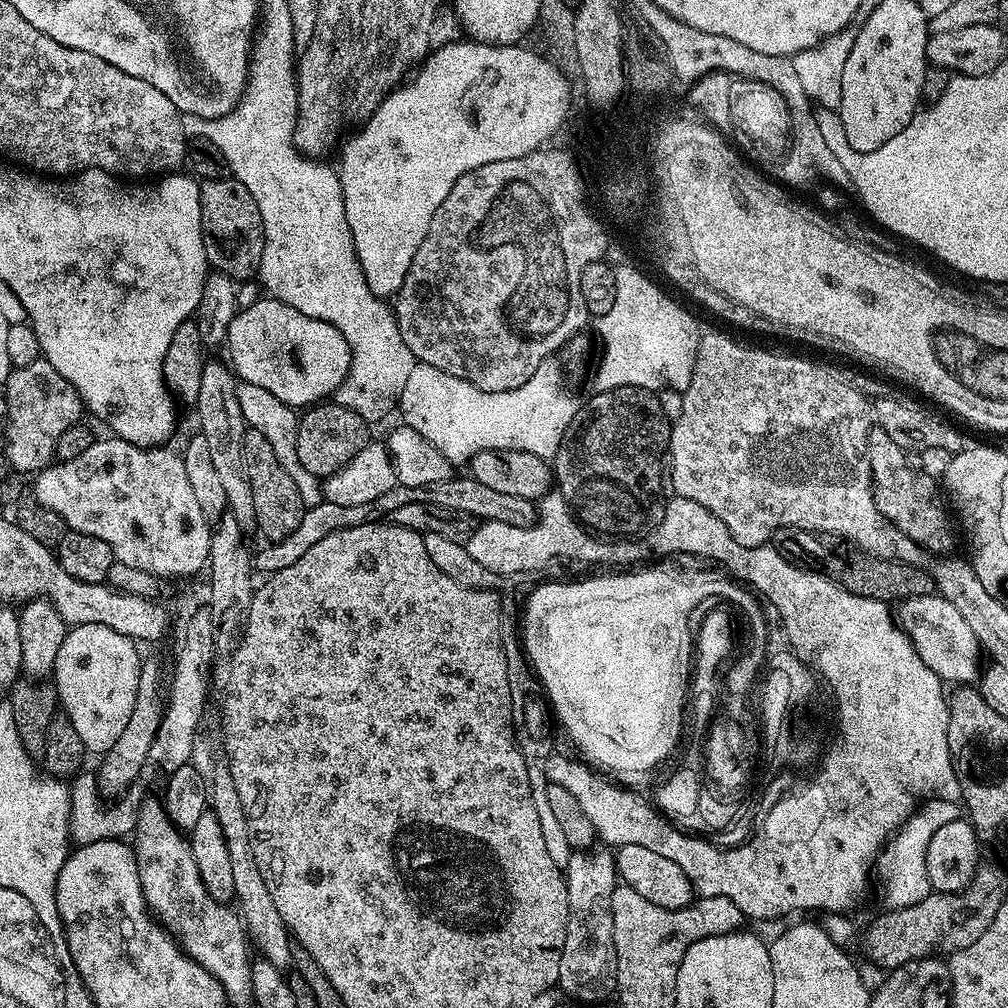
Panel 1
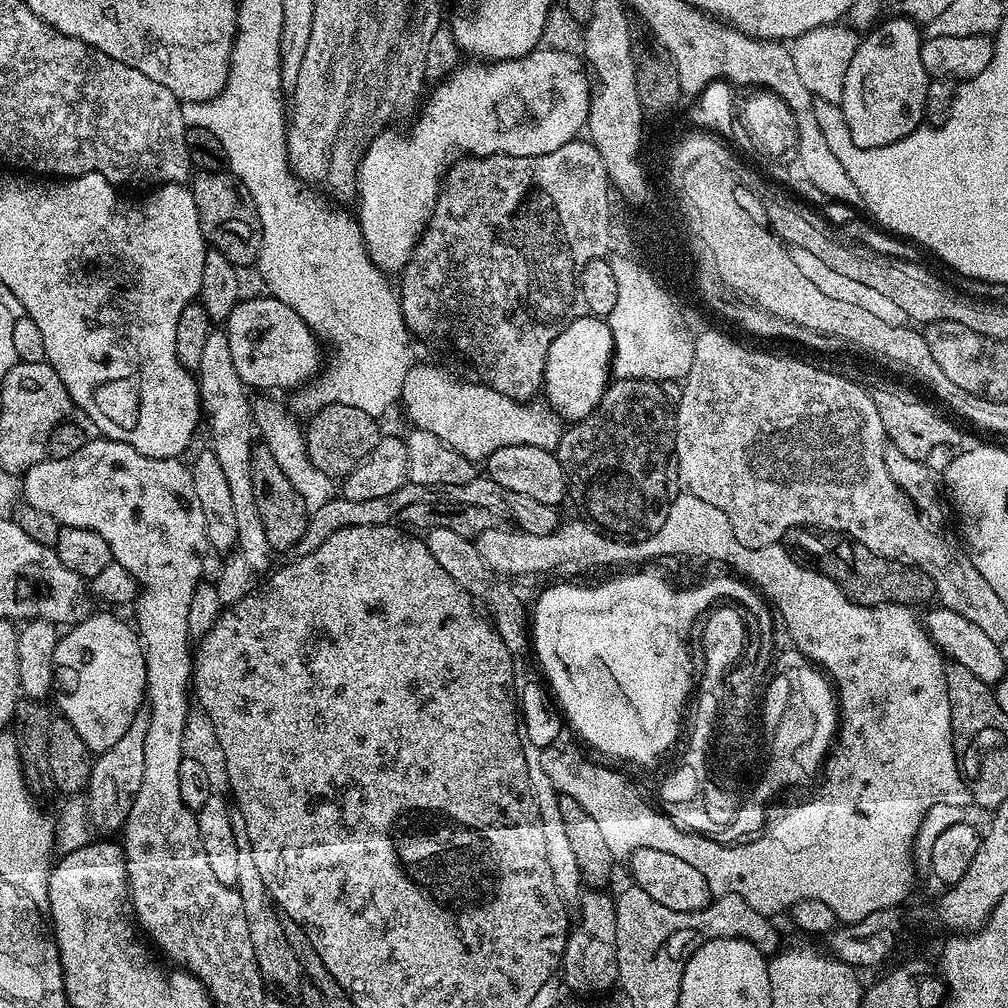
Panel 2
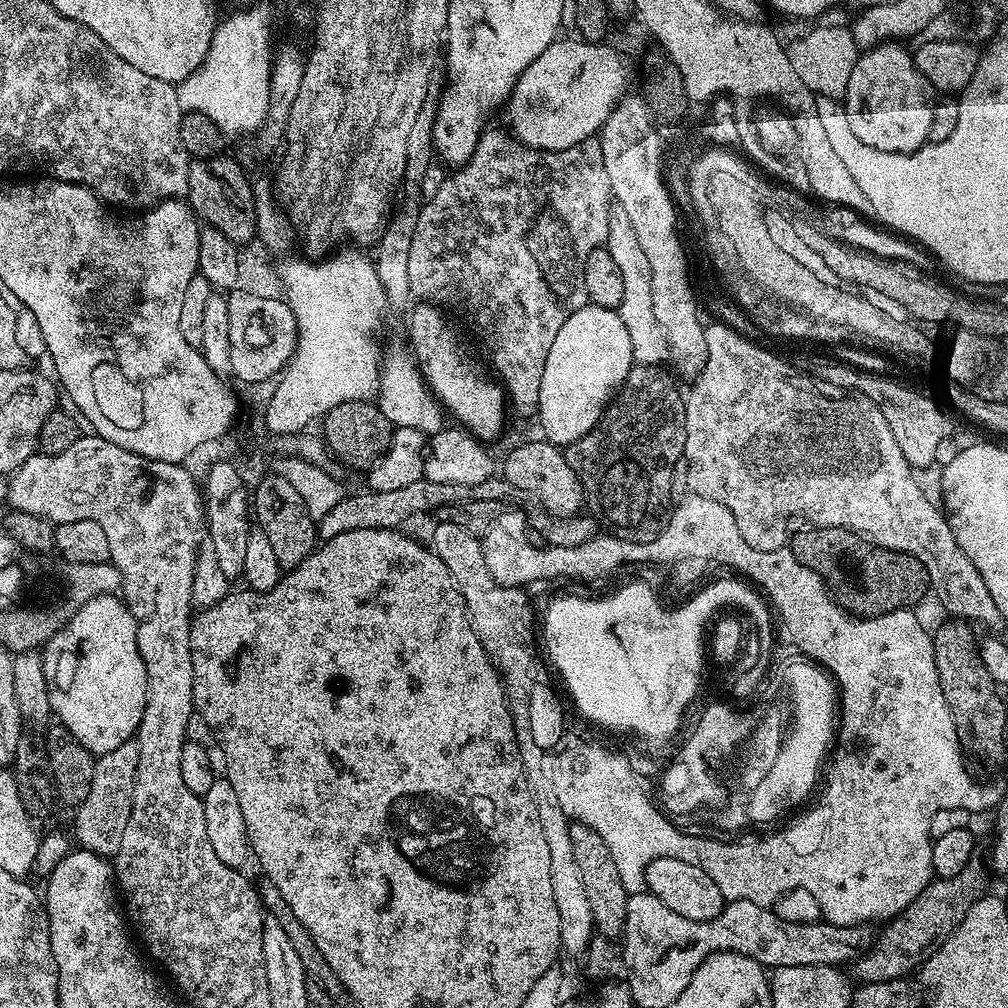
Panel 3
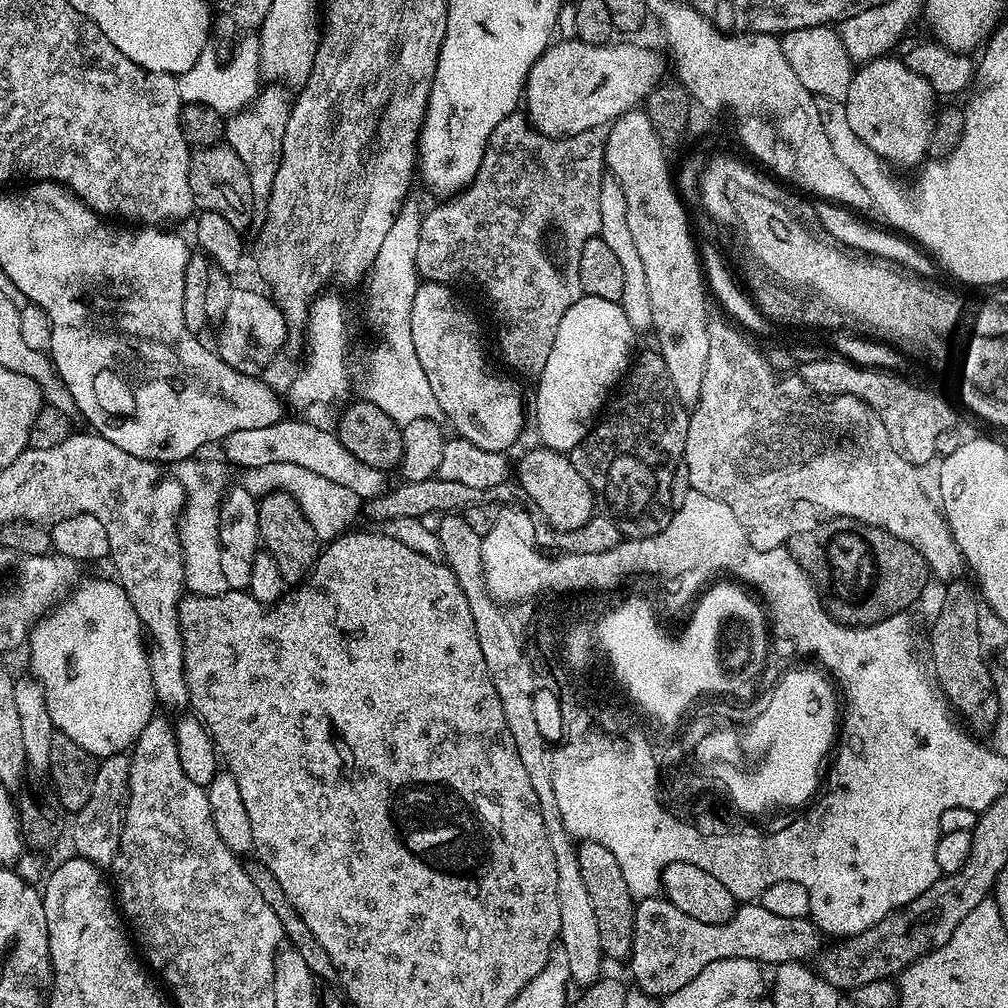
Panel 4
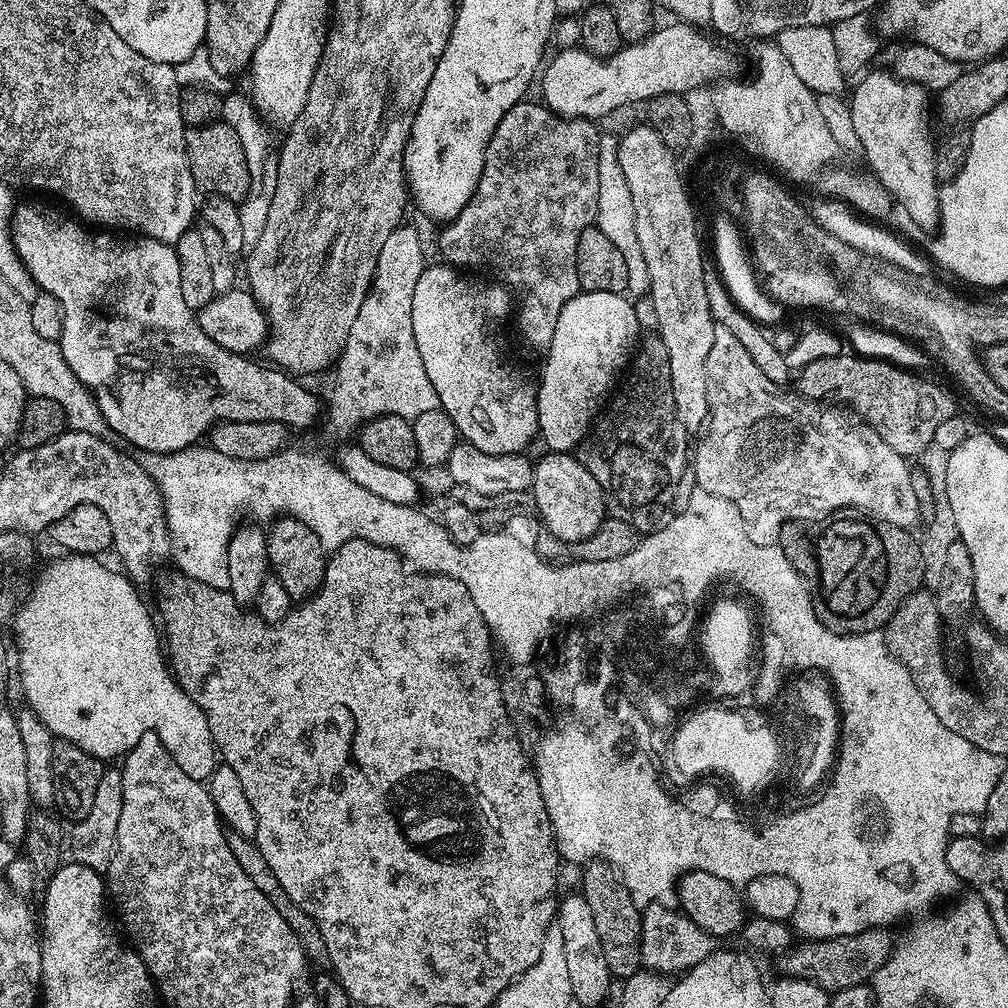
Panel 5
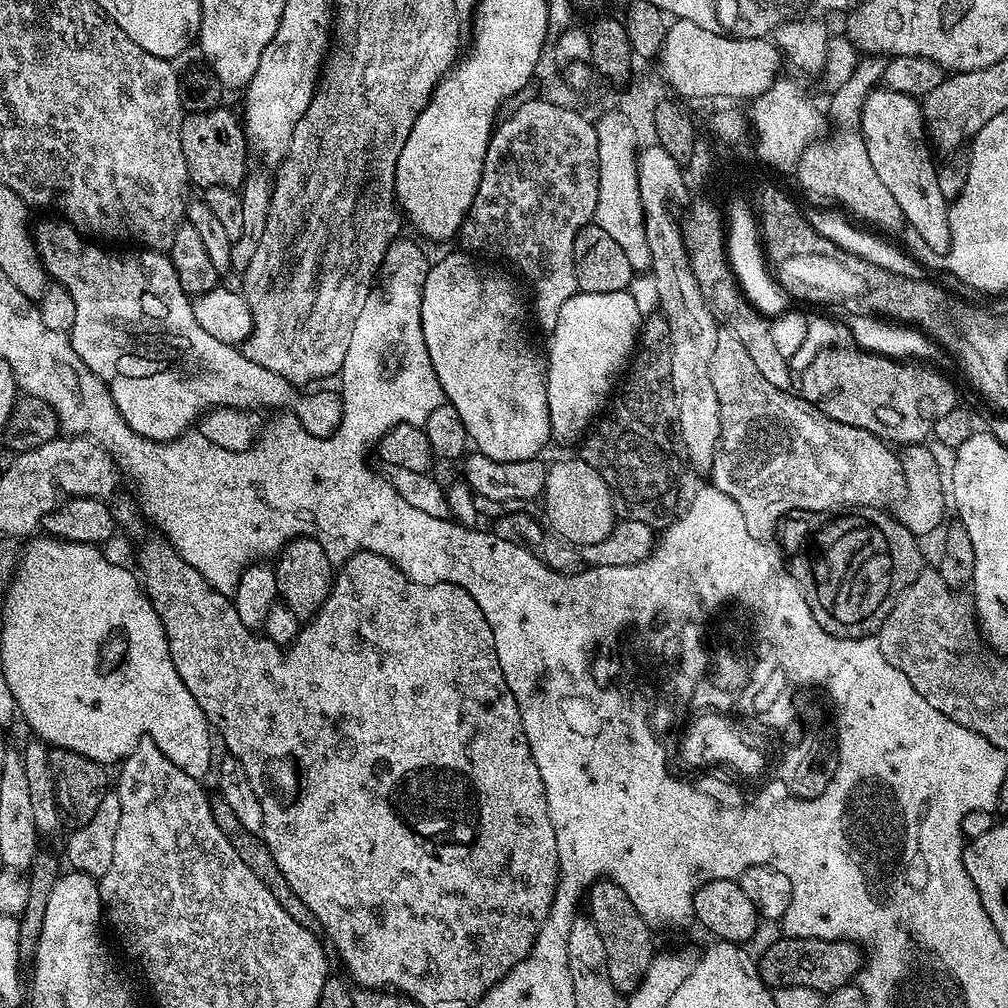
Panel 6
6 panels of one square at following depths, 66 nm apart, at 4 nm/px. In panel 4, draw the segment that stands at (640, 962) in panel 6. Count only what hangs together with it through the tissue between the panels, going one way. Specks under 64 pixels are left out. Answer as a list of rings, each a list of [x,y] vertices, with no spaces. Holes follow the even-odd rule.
[[[593,840],[583,841],[576,849],[576,857],[582,870],[582,882],[586,882],[586,890],[590,890],[590,903],[594,906],[594,915],[598,921],[598,942],[602,942],[605,957],[609,961],[627,961],[632,954],[637,901],[626,886],[622,866],[618,866],[618,858],[614,858],[606,846]]]

